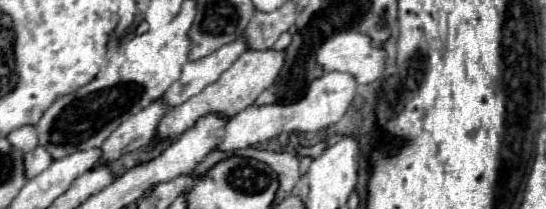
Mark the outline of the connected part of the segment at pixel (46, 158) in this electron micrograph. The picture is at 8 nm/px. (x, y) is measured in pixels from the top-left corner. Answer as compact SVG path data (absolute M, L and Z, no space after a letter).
M38 146L36 150L32 150L32 152L28 152L28 154L24 156L26 176L28 176L28 178L38 176L42 170L46 170L46 168L50 166L50 162L52 162L50 154L46 154L46 150L42 150L42 146Z

